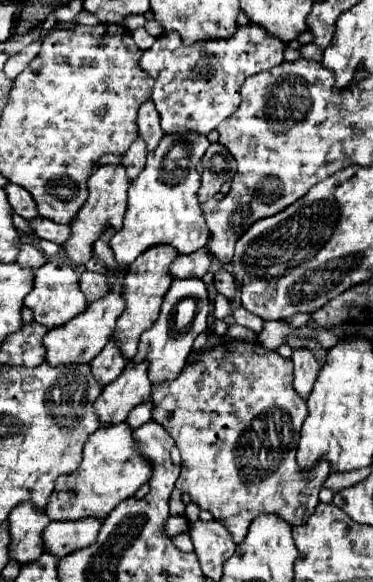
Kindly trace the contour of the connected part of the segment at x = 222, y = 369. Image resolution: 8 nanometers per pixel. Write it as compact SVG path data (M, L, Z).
M227 340L213 350L197 354L197 362L187 364L175 382L153 386L151 398L155 402L153 420L171 434L181 452L177 488L187 492L201 510L209 510L213 518L231 532L235 544L245 540L249 524L261 514L277 514L289 526L301 526L315 512L315 506L319 504L317 494L327 480L329 470L323 462L307 474L297 468L297 438L307 416L307 404L293 390L291 360L265 350L259 342Z

